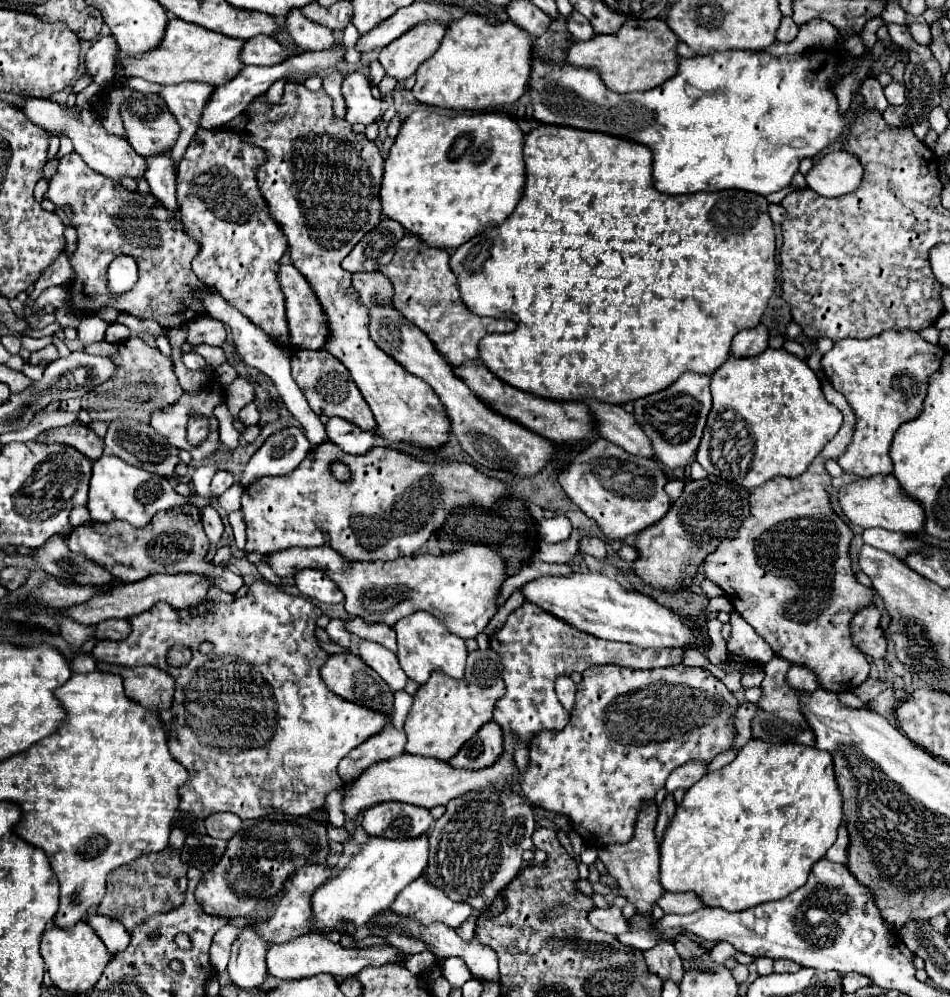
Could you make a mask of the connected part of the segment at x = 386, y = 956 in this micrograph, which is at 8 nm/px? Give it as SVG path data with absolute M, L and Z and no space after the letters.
M306 933L294 937L280 945L270 945L270 953L266 957L268 973L278 979L302 979L318 973L334 973L336 977L350 977L362 971L366 965L382 965L384 961L402 961L400 951L392 945L386 947L362 947L362 949L346 949L340 943L328 941L320 933Z

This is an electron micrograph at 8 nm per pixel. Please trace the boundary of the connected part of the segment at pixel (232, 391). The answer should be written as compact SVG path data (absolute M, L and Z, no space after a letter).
M238 377L228 389L226 389L226 405L228 405L228 409L230 409L230 413L232 413L232 417L234 417L234 427L240 431L240 433L244 433L244 423L238 419L238 413L240 413L240 409L244 407L244 405L248 405L250 401L254 401L254 389L252 389L252 385L246 381L246 379L242 379L242 377Z

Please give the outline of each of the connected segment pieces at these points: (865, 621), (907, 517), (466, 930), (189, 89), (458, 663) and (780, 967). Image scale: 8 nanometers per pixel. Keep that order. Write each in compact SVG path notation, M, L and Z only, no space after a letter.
M874 605L860 609L850 621L850 633L854 645L874 659L886 655L886 639L880 629L880 611Z
M874 475L868 479L866 477L856 479L840 489L838 499L848 519L856 525L862 525L864 529L882 527L906 535L920 535L924 531L924 521L926 521L926 513L922 511L924 507L916 499L912 501L912 497L908 497L902 491L902 485L894 475Z
M474 911L474 913L470 915L470 921L464 921L464 923L456 929L456 933L458 933L464 941L472 941L472 939L474 939L474 921L476 921L478 915L480 915L480 913Z
M132 77L120 85L130 87L134 91L142 91L142 93L158 93L164 97L166 105L170 107L170 111L174 113L174 117L178 119L180 129L182 129L178 145L172 149L172 161L174 161L174 167L178 167L182 155L186 153L186 145L192 141L196 129L200 127L202 111L204 111L206 103L210 101L216 87L208 85L208 83L200 83L200 81L198 83L160 85L144 81L140 77Z
M416 611L404 619L400 619L394 625L394 631L398 635L398 661L402 665L402 669L406 671L406 675L410 679L414 679L416 683L426 683L430 673L440 669L444 673L448 673L450 677L462 677L464 675L464 667L466 667L466 645L464 639L450 633L446 629L446 625L434 617L432 613L426 611Z
M786 959L774 961L774 973L796 973L798 969L800 969L800 965L794 961L786 961Z

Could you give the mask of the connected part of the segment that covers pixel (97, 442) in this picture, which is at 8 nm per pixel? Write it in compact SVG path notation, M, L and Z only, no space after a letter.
M68 425L68 427L58 427L42 433L38 441L56 441L56 443L66 443L76 447L78 451L86 453L92 461L96 461L104 453L104 443L100 437L90 427L84 425Z

